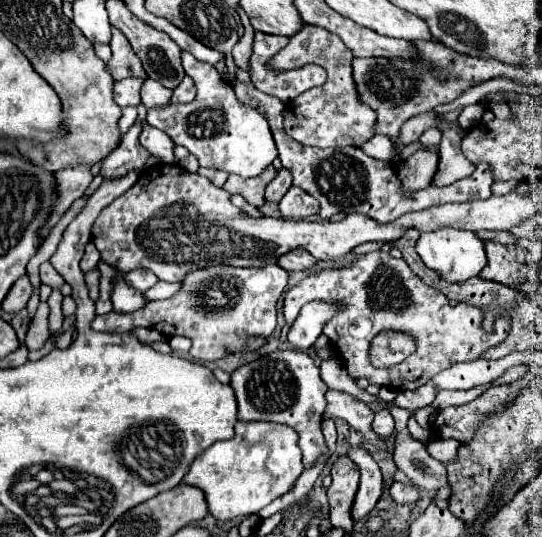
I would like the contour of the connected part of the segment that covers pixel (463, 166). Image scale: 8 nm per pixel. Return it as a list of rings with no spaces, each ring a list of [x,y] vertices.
[[[445,129],[441,143],[439,143],[439,165],[437,173],[433,177],[435,187],[447,187],[459,179],[465,179],[467,175],[473,173],[475,165],[467,161],[461,153],[461,129]]]

